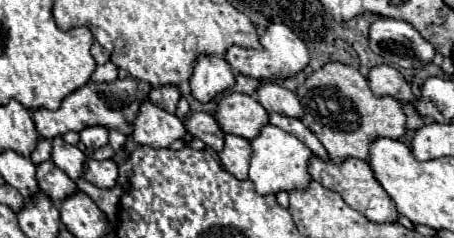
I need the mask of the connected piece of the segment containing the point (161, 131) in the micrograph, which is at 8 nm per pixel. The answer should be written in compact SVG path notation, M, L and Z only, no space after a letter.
M149 99L141 103L139 113L131 121L131 127L133 127L131 133L133 141L153 149L169 147L173 141L185 135L185 127L179 121L179 117L153 105Z

